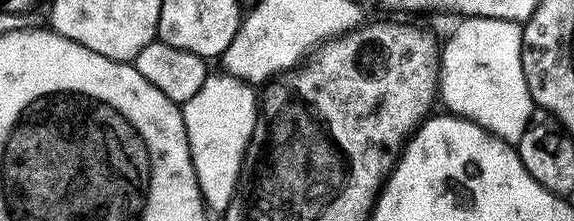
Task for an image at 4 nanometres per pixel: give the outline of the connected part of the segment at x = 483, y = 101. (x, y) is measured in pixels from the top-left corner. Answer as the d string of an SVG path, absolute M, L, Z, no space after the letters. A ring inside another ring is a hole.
M468 16L458 21L455 33L441 48L441 72L446 79L441 84L441 100L447 103L448 113L461 116L479 124L486 132L518 145L525 134L528 124L532 123L531 108L533 101L529 94L529 86L525 82L525 74L521 66L521 46L523 45L523 29L511 20L494 20L484 16Z

